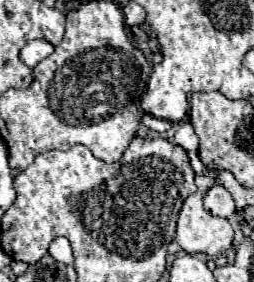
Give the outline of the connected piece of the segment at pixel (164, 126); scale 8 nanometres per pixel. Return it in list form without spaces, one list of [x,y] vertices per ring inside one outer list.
[[[143,114],[141,122],[143,122],[149,130],[155,130],[155,132],[165,132],[165,130],[169,130],[169,128],[171,128],[171,124],[169,124],[167,120],[155,118],[155,116],[151,116],[151,114]]]

